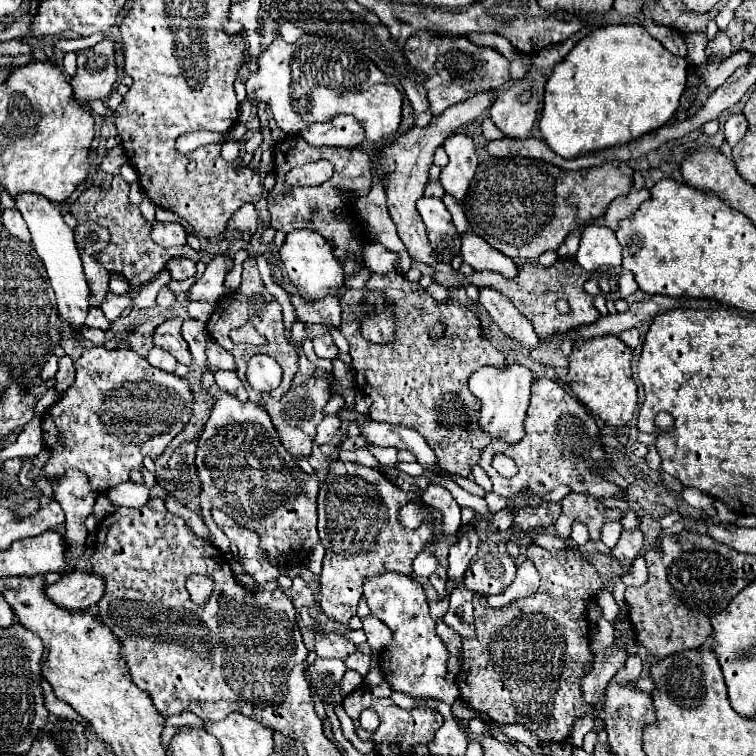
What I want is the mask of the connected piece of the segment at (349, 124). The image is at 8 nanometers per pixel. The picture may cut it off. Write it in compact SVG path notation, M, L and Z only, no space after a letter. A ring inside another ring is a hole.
M338 116L322 124L310 124L298 132L310 146L356 148L364 142L364 128L354 116Z

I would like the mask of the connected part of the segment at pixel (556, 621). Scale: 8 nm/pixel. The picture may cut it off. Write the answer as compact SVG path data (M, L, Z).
M530 544L526 556L540 572L540 588L528 598L518 598L508 606L492 608L486 598L474 594L474 626L476 636L462 640L462 668L458 672L458 688L462 700L476 710L484 710L492 720L500 724L522 724L534 732L542 742L562 742L570 736L574 720L590 712L590 704L584 700L582 678L586 676L588 658L592 650L588 644L588 600L604 586L604 578L598 570L582 558L578 550L550 554L544 548Z

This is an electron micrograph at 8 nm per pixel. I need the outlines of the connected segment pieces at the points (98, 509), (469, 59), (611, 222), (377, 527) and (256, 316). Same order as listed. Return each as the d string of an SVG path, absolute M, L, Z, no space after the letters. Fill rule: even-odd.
M100 494L96 498L96 504L94 504L94 512L92 514L96 516L96 520L102 520L102 516L108 516L110 512L112 512L112 506L110 506L106 494Z
M418 32L406 40L406 58L416 72L426 76L426 94L430 112L442 114L448 106L472 98L478 92L500 88L510 80L508 60L494 48L478 46L466 36L440 36L430 32Z
M646 188L640 190L640 192L632 190L628 196L616 198L616 200L608 206L608 210L606 210L606 214L604 214L604 224L616 232L618 226L620 226L620 222L626 220L626 218L630 218L630 216L638 210L638 206L640 206L644 200L648 200L648 198L650 198L650 190L646 190Z
M334 460L318 492L318 532L326 548L320 574L320 606L324 614L338 624L348 624L348 620L356 616L366 576L384 570L410 576L412 560L422 550L424 542L430 540L432 528L434 520L430 520L430 508L422 502L418 492L404 492L378 468ZM408 502L418 502L426 512L422 528L410 530L400 524L398 512Z
M248 258L248 260L244 262L244 272L242 272L242 284L240 284L240 288L238 288L236 292L232 292L232 294L228 294L228 296L224 296L222 300L216 302L216 310L214 310L214 314L212 314L210 320L208 320L208 332L210 332L210 336L212 336L222 348L226 348L226 350L234 356L234 360L236 360L236 374L238 374L238 378L246 384L246 388L248 388L248 382L246 382L246 376L244 376L244 374L246 374L246 362L248 362L248 358L254 356L254 354L268 354L268 356L272 356L272 358L282 366L282 370L284 370L282 384L274 390L272 398L280 400L280 398L288 392L292 378L294 378L294 374L298 372L298 364L296 364L296 362L298 362L298 354L296 354L296 350L294 350L292 346L288 346L288 340L286 340L286 334L284 334L284 324L282 324L282 308L280 308L280 304L276 302L276 298L264 288L254 258ZM248 322L250 322L258 332L264 332L264 334L266 334L266 344L264 344L264 346L236 344L236 342L230 340L230 330L240 328L240 326L244 326L244 324L248 324Z

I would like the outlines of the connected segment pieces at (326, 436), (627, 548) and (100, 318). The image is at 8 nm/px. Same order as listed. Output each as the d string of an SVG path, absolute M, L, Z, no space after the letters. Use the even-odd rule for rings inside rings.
M324 416L324 420L318 424L318 434L316 434L316 444L328 444L332 438L334 438L334 434L338 432L338 428L340 428L340 420L338 420L338 416Z
M622 530L622 536L618 544L614 546L612 554L620 562L620 568L624 574L632 572L632 562L636 560L640 550L642 550L642 532L640 530L634 530L634 532Z
M90 308L88 310L88 316L86 316L86 326L94 326L94 328L102 328L102 330L106 330L108 326L110 326L110 322L108 322L108 318L104 316L104 312L100 310L100 308Z

